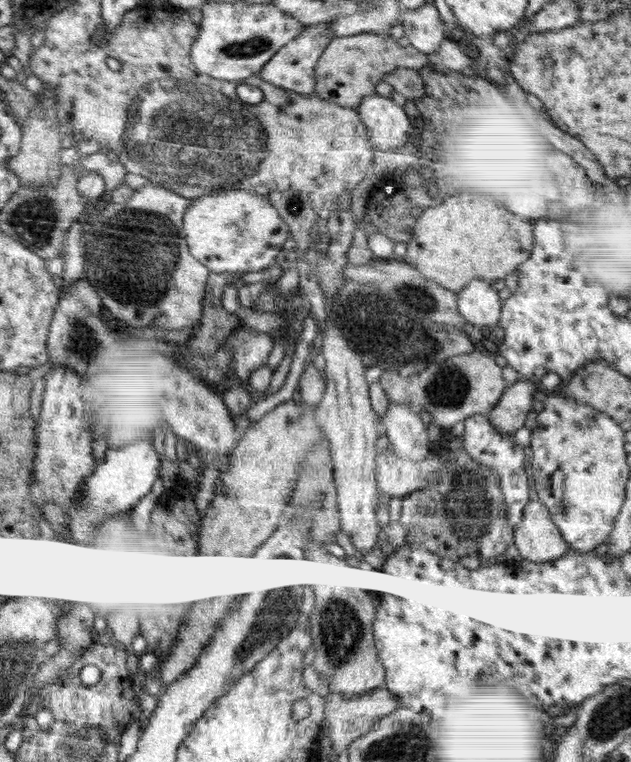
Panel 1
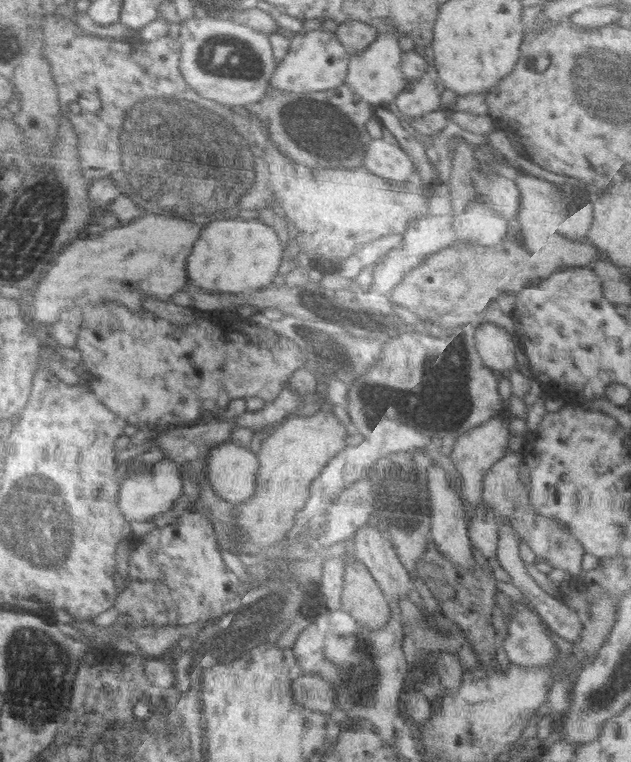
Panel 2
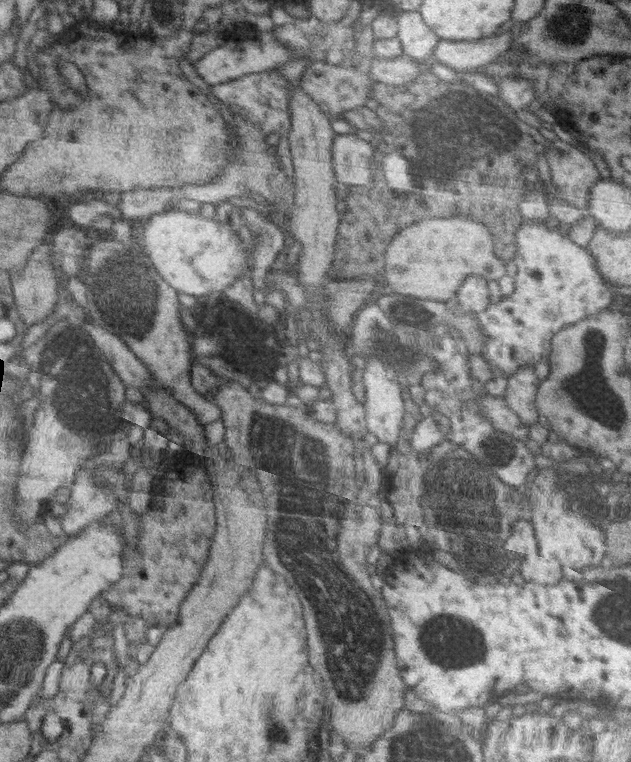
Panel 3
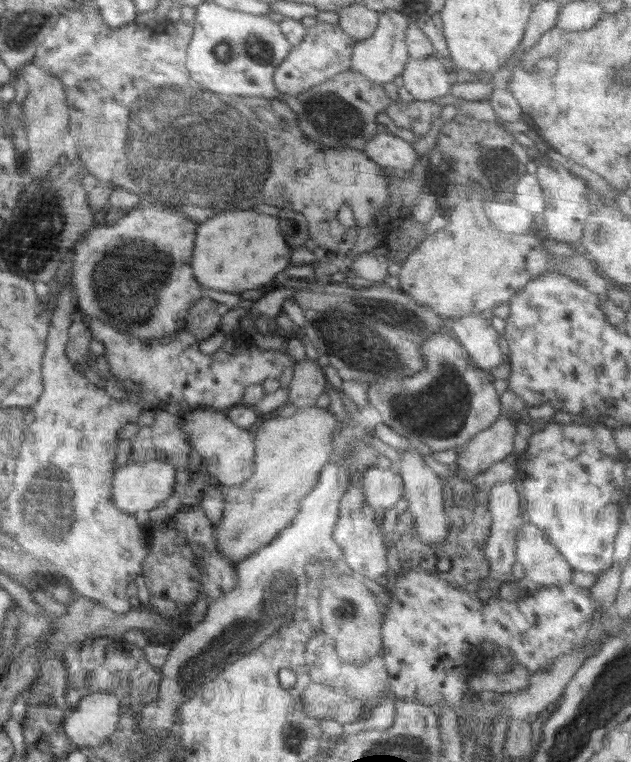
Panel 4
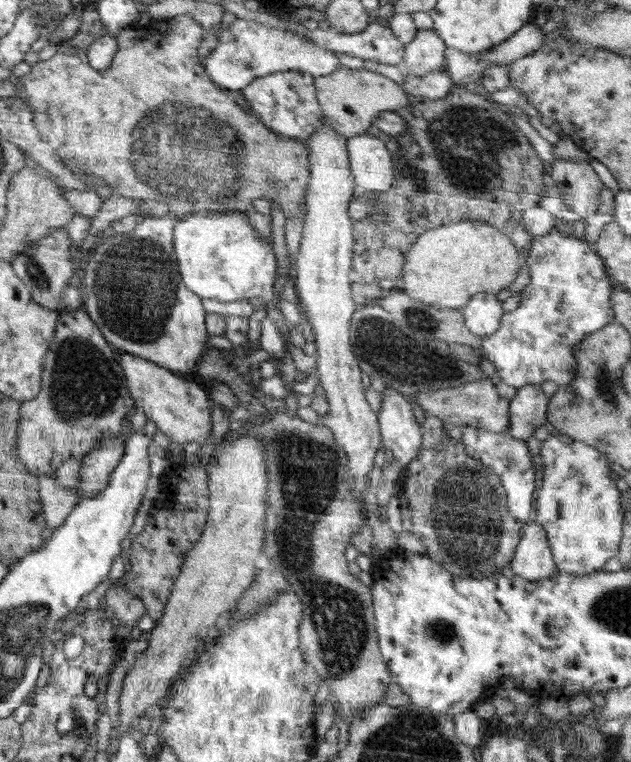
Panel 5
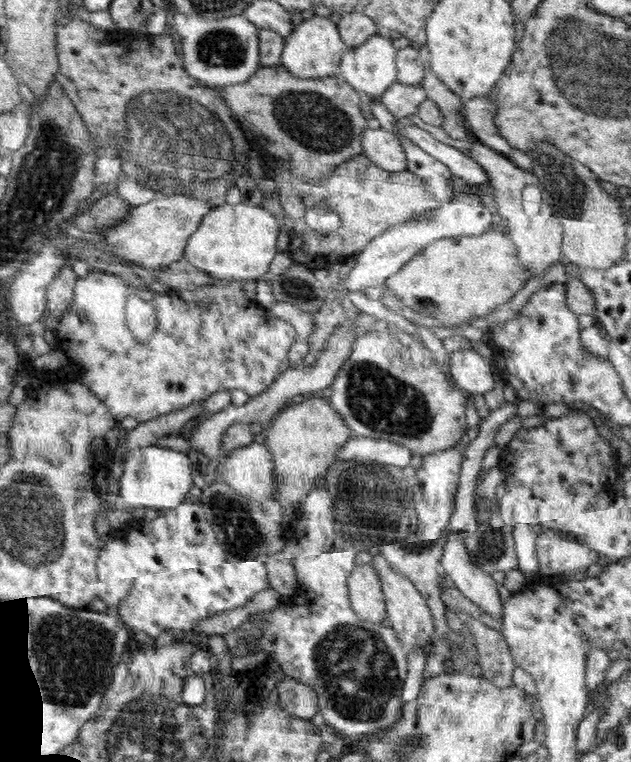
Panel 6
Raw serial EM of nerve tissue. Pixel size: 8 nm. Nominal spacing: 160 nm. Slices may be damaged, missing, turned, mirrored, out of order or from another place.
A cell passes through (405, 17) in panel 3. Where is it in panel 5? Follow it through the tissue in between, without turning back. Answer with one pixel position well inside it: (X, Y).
(426, 53)

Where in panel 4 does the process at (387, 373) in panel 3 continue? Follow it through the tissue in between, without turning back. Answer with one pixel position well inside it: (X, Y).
(423, 488)

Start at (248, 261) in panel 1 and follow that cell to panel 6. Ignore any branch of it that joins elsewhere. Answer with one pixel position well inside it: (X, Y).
(236, 242)

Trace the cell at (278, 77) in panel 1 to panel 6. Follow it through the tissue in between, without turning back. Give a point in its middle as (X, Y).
(315, 50)

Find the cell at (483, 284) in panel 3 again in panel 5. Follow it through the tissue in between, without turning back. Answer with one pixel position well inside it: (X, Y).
(483, 314)

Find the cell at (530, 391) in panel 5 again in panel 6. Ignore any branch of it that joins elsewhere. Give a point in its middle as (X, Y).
(435, 488)

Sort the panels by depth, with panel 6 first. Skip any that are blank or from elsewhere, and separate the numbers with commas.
6, 2, 4, 1, 5, 3

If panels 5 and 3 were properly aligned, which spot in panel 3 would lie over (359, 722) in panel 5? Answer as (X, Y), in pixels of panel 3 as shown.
(370, 727)

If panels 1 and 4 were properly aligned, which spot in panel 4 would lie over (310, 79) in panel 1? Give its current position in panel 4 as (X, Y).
(308, 106)

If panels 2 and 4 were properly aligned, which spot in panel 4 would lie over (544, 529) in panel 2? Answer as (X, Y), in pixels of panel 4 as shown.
(534, 541)

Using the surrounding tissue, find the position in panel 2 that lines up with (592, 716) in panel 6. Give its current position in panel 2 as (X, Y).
(585, 707)

